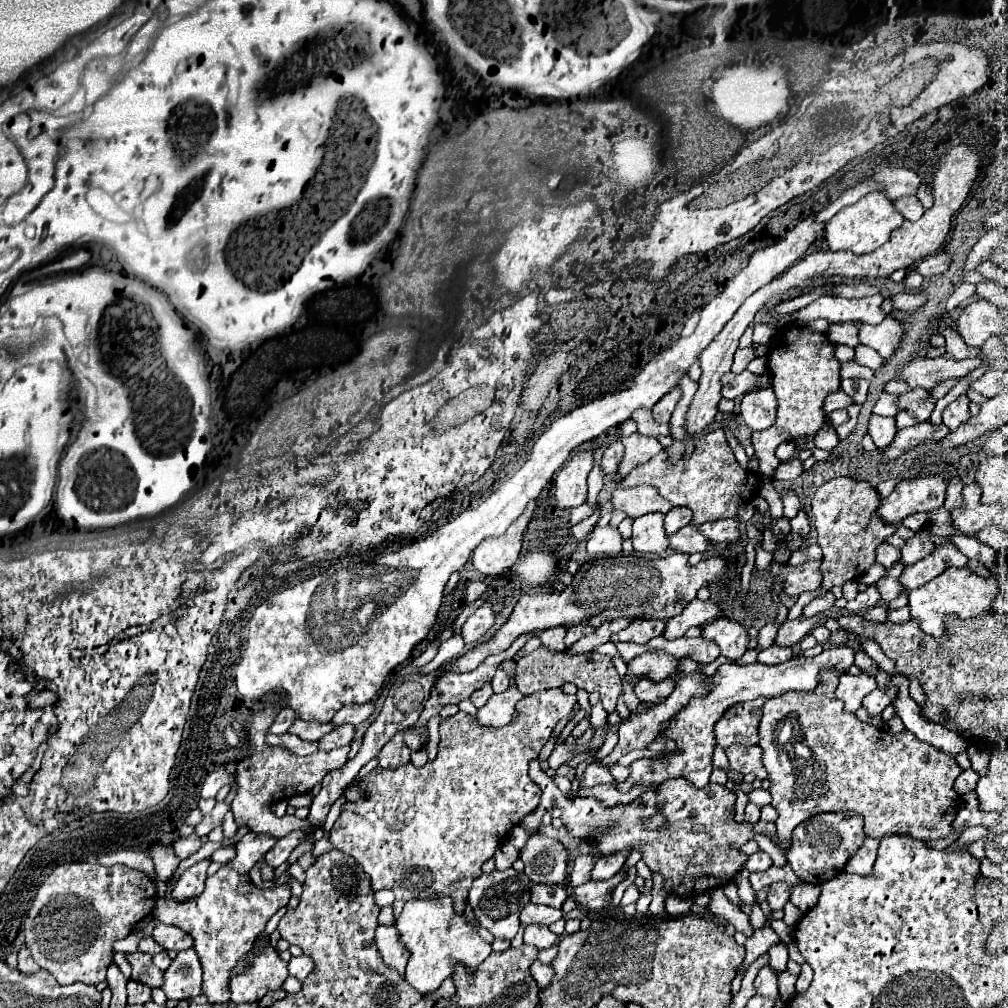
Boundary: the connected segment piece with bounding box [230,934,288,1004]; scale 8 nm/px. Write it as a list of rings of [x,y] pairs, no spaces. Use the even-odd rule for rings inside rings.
[[[266,934],[258,936],[256,944],[254,944],[254,956],[248,960],[250,964],[236,976],[230,978],[230,1000],[240,1004],[240,1002],[254,1002],[254,1000],[260,1000],[266,992],[270,990],[278,990],[286,976],[288,976],[288,962],[284,962],[280,956],[278,956],[278,950],[272,948],[270,944],[270,938]]]

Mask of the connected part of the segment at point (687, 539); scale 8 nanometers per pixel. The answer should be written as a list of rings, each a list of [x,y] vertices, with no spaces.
[[[692,524],[680,528],[680,532],[676,532],[676,534],[670,534],[668,542],[670,542],[670,550],[674,550],[674,552],[688,552],[688,554],[704,552],[710,546],[710,540],[700,536],[696,526],[692,526]]]

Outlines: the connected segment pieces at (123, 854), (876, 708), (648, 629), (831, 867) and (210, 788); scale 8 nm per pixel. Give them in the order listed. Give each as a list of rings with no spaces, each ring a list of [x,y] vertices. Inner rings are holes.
[[[118,850],[118,852],[108,852],[108,854],[100,854],[96,856],[98,864],[104,866],[114,866],[114,864],[126,864],[130,868],[136,868],[140,872],[144,872],[150,880],[156,882],[154,878],[154,870],[152,870],[152,860],[144,854],[144,852],[132,852],[132,850]]]
[[[876,688],[876,690],[872,690],[872,692],[864,698],[862,706],[864,706],[872,716],[878,716],[894,698],[896,698],[896,688]]]
[[[634,620],[628,628],[616,634],[616,642],[638,642],[644,644],[654,636],[660,636],[664,630],[664,620]]]
[[[836,812],[816,814],[792,830],[792,842],[784,852],[788,856],[788,864],[802,880],[810,884],[822,884],[844,868],[844,864],[860,848],[864,838],[866,834],[862,830],[862,816],[848,814],[846,818],[846,814]]]
[[[216,764],[210,768],[210,772],[206,774],[202,786],[200,786],[200,796],[206,798],[214,798],[218,794],[218,790],[226,784],[234,784],[234,766],[226,766],[226,764]]]

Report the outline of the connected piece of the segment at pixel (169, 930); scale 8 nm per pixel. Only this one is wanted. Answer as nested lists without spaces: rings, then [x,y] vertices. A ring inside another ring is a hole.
[[[152,916],[150,920],[154,924],[154,932],[152,932],[152,938],[164,946],[166,950],[174,950],[174,952],[180,952],[180,950],[186,950],[192,946],[192,938],[176,928],[176,926],[168,926],[168,924],[160,924],[160,920],[156,916]]]

